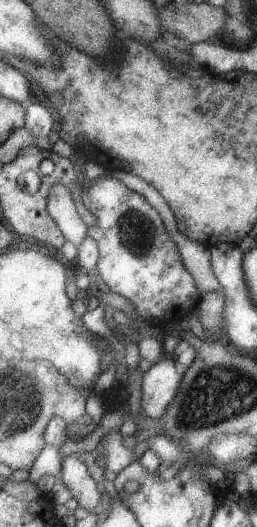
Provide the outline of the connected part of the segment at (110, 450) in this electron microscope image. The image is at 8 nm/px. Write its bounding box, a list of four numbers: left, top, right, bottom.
[100,430,141,477]

